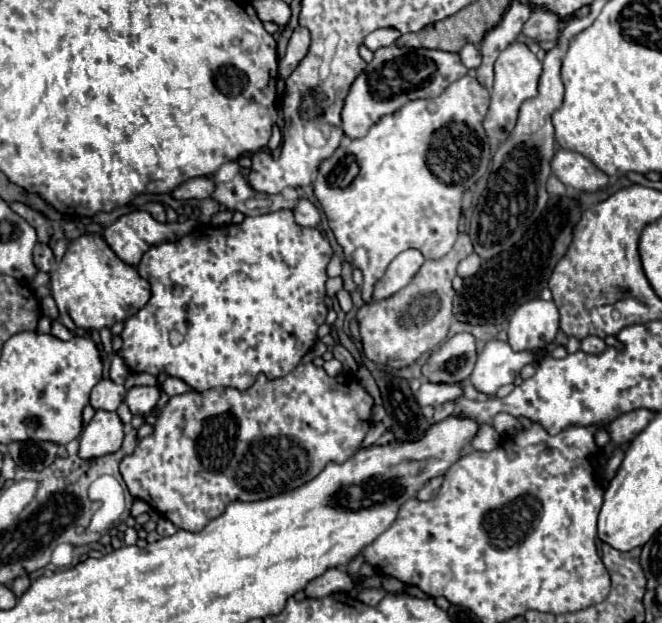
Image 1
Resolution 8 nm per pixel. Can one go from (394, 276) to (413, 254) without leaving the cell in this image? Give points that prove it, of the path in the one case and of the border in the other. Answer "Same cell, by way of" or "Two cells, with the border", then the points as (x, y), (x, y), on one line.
Same cell, by way of (399, 263)

